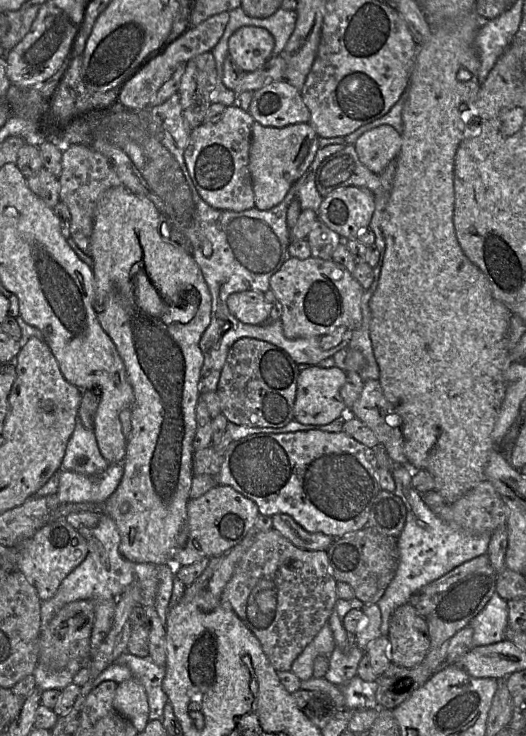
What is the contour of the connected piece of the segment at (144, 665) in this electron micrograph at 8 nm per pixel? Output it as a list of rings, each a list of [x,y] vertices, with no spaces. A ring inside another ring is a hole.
[[[128,651],[122,653],[115,663],[127,666],[132,677],[144,687],[149,705],[149,720],[163,720],[164,707],[168,697],[163,690],[163,680],[166,674],[165,667],[159,666],[147,657],[138,657]]]

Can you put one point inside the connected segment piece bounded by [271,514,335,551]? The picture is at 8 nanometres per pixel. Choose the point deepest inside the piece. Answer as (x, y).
(283, 523)

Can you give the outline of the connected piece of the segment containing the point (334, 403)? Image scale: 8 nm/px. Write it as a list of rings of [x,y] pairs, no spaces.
[[[312,365],[300,371],[294,403],[294,420],[305,425],[326,425],[347,415],[349,408],[343,402],[339,390],[346,381],[344,370],[336,366],[321,368]]]

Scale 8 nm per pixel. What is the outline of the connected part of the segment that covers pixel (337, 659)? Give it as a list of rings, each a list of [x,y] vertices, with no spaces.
[[[353,638],[349,649],[341,650],[336,647],[329,656],[329,669],[324,678],[342,687],[357,675],[357,668],[364,654],[365,651],[353,642]]]

